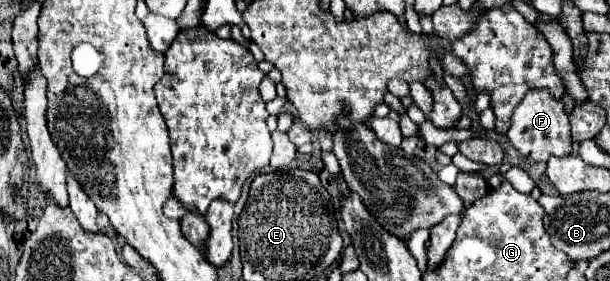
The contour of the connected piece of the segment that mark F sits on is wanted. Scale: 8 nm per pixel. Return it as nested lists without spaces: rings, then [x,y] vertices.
[[[535,88],[525,94],[521,104],[513,110],[511,128],[507,132],[511,144],[527,158],[535,162],[547,162],[551,156],[571,154],[571,134],[569,134],[569,114],[565,112],[563,100],[551,96],[547,88]]]

